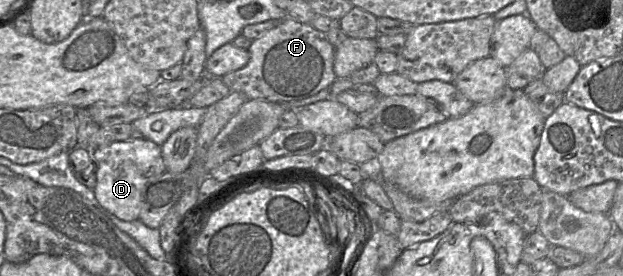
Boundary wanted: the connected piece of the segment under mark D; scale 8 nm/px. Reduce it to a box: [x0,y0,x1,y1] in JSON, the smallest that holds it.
[92,138,166,220]

